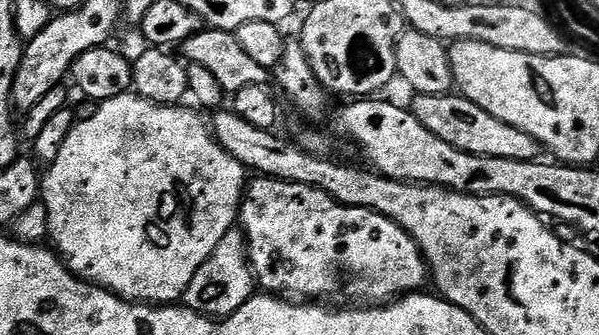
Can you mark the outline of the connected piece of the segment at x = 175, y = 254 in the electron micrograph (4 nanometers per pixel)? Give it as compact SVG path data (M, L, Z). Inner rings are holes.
M134 92L100 102L84 122L83 119L76 121L69 136L65 136L65 144L61 144L57 160L50 162L41 178L41 200L47 209L49 238L52 243L55 241L53 246L62 258L63 265L83 281L100 286L103 290L110 290L120 298L136 304L175 304L182 299L183 293L189 288L189 280L197 276L197 268L201 268L201 264L205 264L205 260L213 256L225 232L236 225L239 205L243 203L243 191L249 181L247 167L240 164L225 148L221 148L205 118L203 122L204 115L198 109L186 110L185 107L183 104L158 106Z

